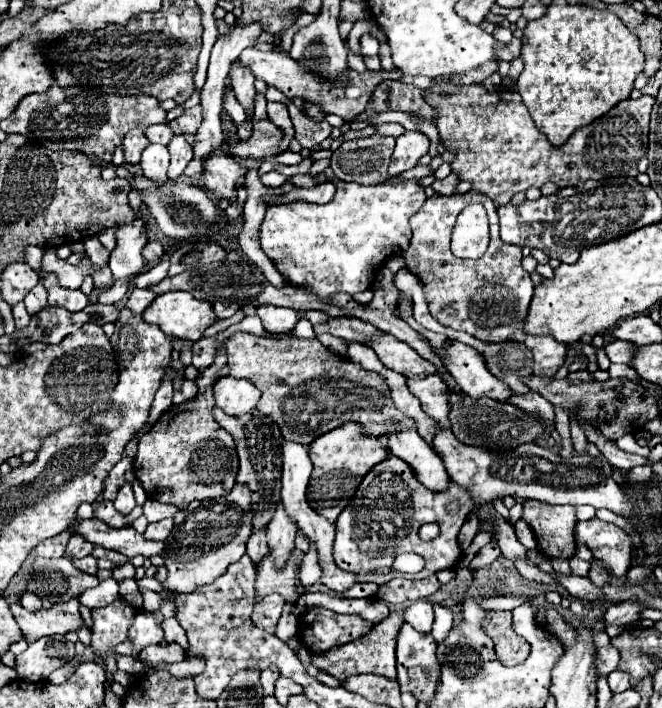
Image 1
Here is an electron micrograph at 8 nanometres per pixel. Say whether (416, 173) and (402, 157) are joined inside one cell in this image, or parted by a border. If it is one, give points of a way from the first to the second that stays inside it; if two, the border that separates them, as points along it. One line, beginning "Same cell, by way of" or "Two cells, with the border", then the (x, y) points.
Two cells, with the border (389, 176), (399, 175), (400, 173), (413, 169), (417, 165)

